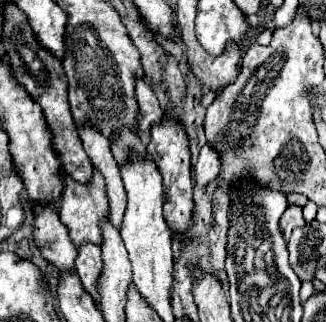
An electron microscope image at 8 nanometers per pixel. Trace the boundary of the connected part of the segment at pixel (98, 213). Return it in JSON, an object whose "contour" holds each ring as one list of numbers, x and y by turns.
{"contour":[[93,170,93,180,89,184,77,184,71,176,65,176,65,190,59,202,59,216,61,216,61,222,67,226,75,246,89,244,89,242,95,246,101,246,103,234,101,234,99,222,109,216,109,200,105,190,105,178,101,176,101,172]]}

